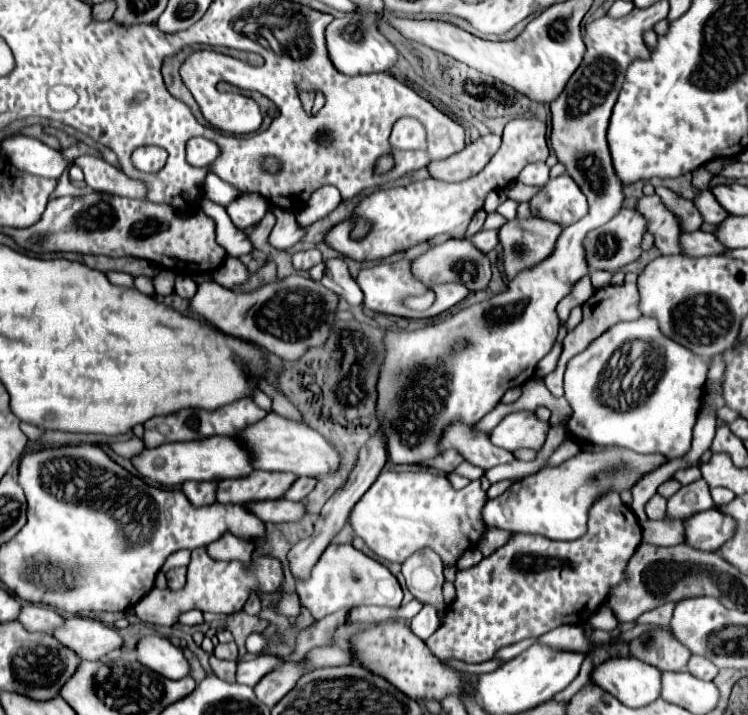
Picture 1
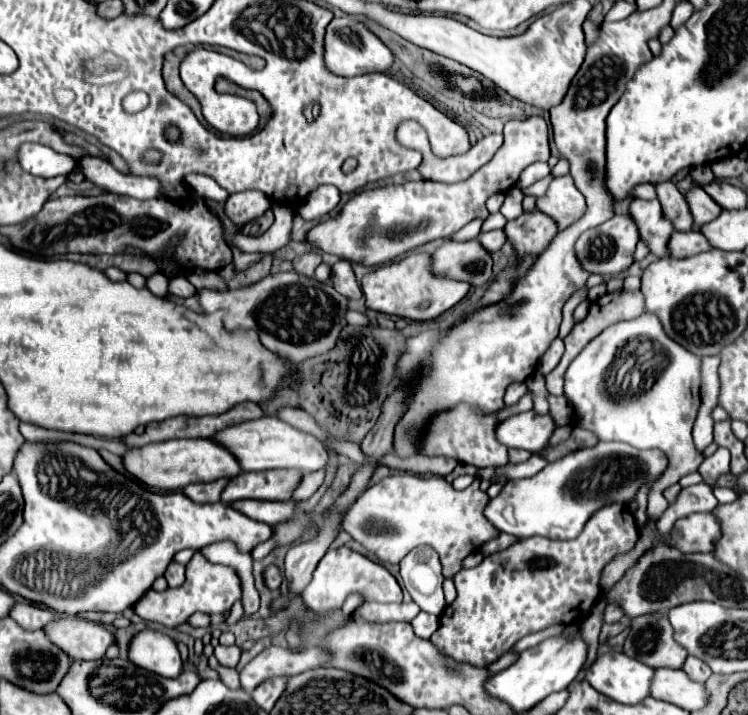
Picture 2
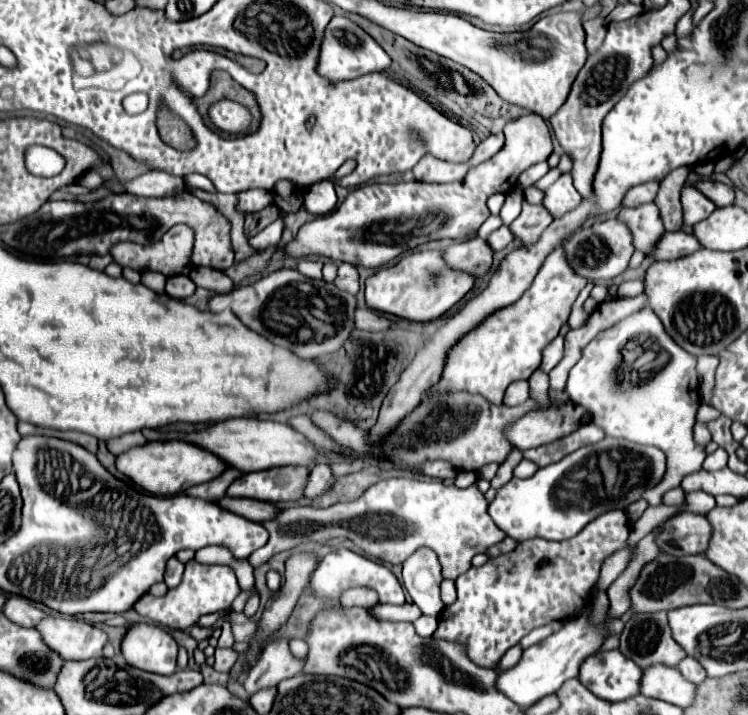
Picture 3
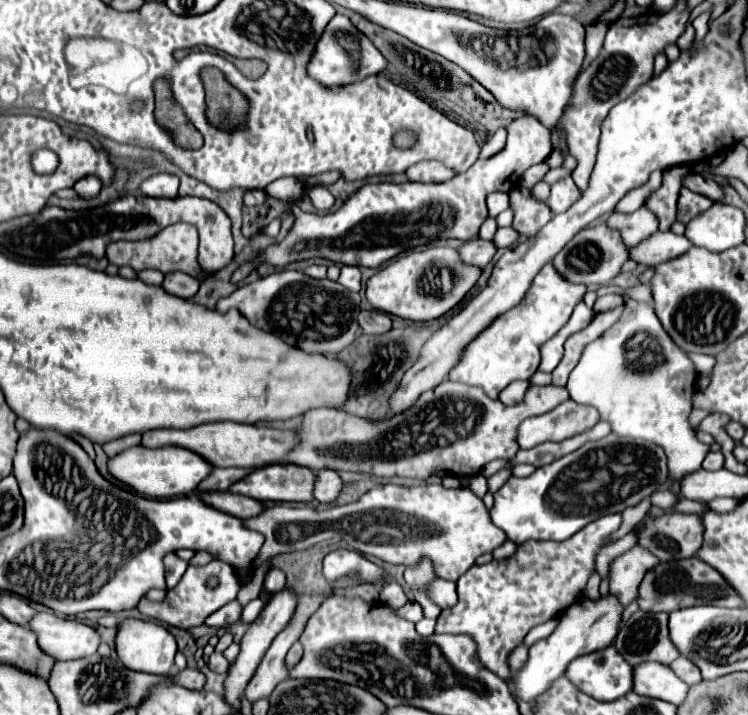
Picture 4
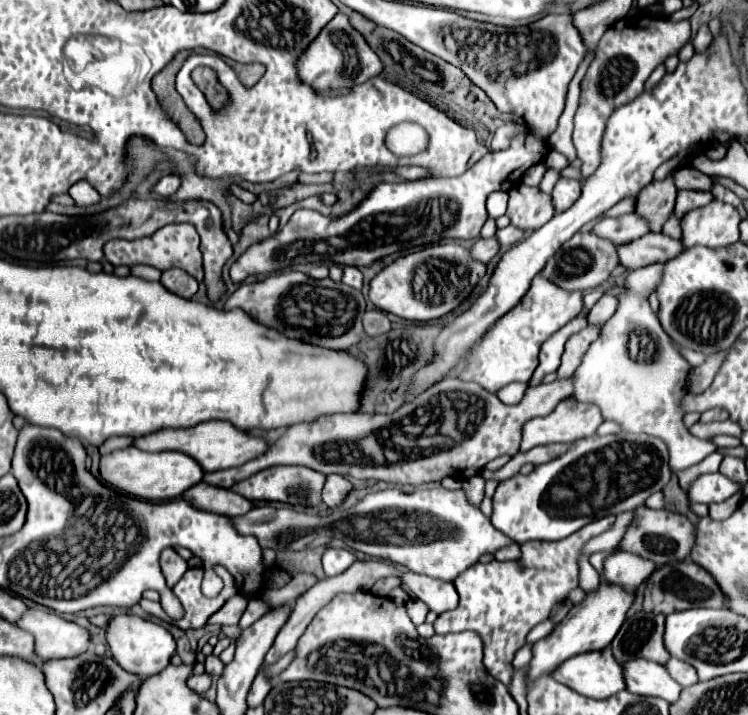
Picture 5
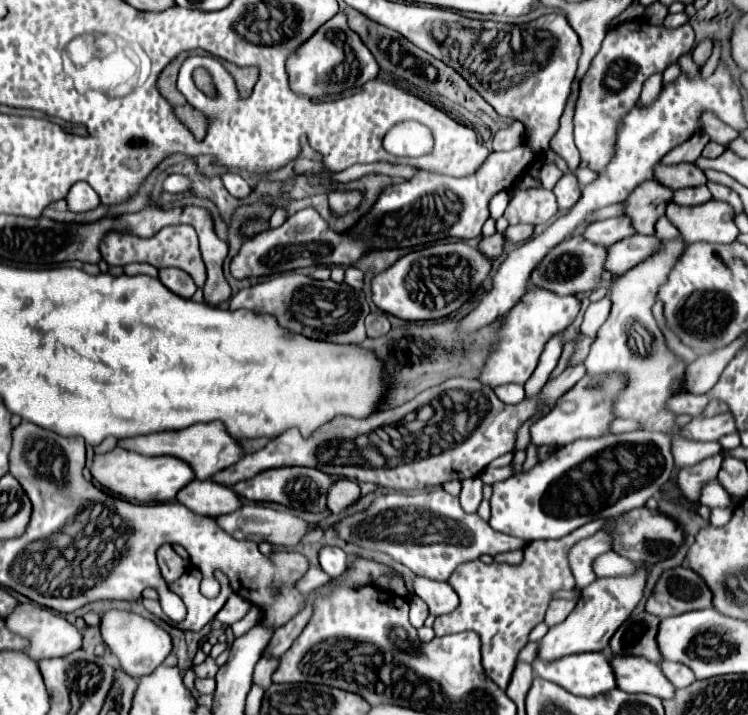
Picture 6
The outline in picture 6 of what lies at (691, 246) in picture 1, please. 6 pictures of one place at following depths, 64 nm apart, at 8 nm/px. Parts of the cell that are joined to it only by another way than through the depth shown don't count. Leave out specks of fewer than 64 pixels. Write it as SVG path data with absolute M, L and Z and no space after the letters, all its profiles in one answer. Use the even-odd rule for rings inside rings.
M636 234L628 240L620 240L612 246L608 246L608 270L612 274L624 274L636 264L644 262L652 254L656 254L662 248L660 238L656 236L644 236Z

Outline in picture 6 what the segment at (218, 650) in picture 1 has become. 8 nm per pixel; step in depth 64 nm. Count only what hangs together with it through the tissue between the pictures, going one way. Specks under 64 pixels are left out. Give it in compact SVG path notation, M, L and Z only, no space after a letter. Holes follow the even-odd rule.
M208 656L200 666L194 666L194 670L196 670L196 676L198 676L198 678L206 678L206 676L214 678L216 672L220 670L220 666L216 664L216 660L214 660L212 656Z

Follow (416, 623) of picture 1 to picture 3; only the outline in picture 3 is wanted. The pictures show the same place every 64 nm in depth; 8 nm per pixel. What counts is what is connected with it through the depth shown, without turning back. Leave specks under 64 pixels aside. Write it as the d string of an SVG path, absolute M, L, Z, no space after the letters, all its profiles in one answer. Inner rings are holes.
M420 616L416 622L414 622L414 628L418 632L418 636L432 636L434 630L438 628L438 618L434 616Z

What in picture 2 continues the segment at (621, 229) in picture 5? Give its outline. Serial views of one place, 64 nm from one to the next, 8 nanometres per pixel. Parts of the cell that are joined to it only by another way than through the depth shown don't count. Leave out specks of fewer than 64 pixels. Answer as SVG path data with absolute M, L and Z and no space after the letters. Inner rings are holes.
M632 200L630 204L630 216L636 220L640 228L640 236L648 242L650 252L654 252L658 258L670 256L670 236L674 234L672 222L660 214L660 202L654 200Z

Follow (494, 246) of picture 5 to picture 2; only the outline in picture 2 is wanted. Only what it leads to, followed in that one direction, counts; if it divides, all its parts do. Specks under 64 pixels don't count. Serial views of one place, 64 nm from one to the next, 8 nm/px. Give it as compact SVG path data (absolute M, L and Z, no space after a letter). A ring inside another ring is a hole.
M448 240L430 254L430 270L436 276L468 282L472 288L484 286L492 278L492 258L478 240Z

